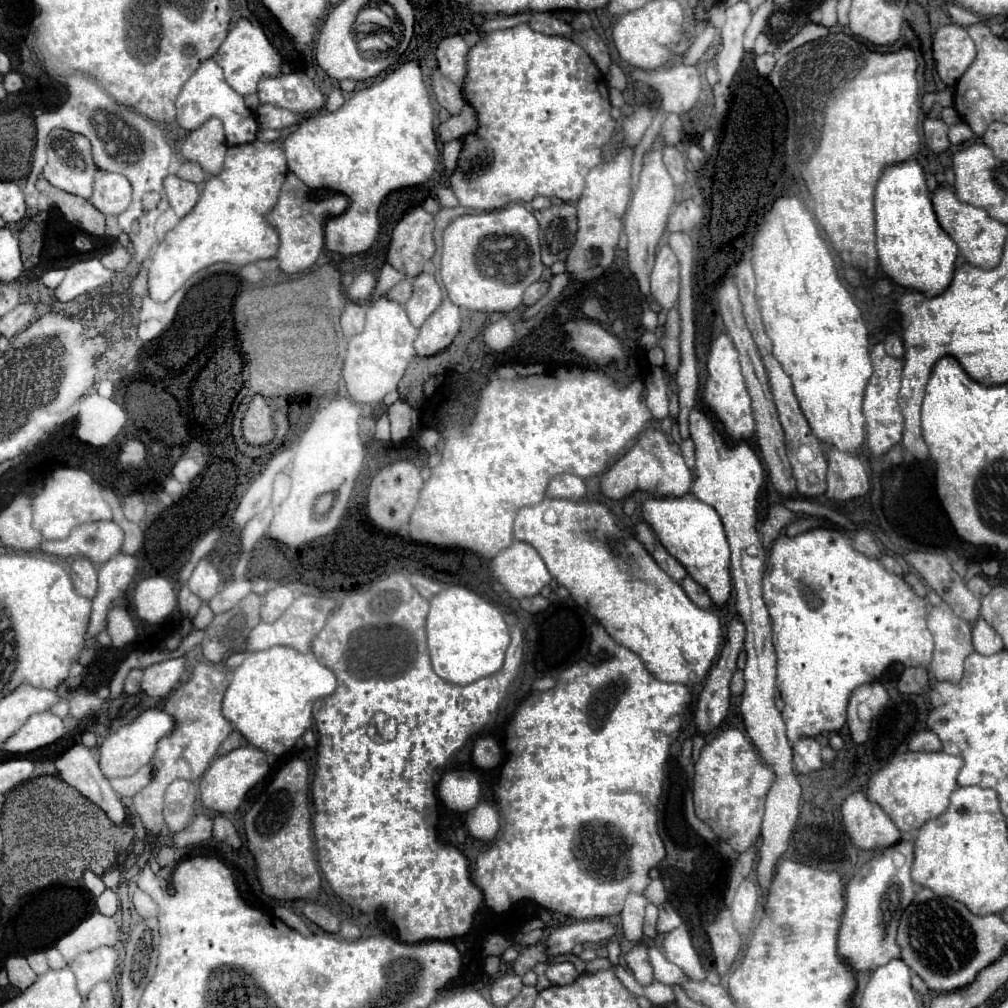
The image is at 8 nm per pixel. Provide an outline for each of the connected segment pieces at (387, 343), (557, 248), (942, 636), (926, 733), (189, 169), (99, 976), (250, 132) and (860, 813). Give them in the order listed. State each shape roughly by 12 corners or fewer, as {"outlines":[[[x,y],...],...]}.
{"outlines":[[[384,296],[348,342],[344,384],[358,404],[396,390],[418,330]],[[576,206],[534,212],[542,262],[566,260],[576,236]],[[942,602],[928,614],[930,672],[958,682],[974,652],[972,624]],[[920,730],[910,738],[908,748],[938,752],[940,740],[930,730]],[[184,162],[176,176],[194,184],[206,178],[196,162]],[[116,950],[84,952],[68,964],[86,996],[96,982],[110,980]],[[208,58],[176,98],[178,124],[196,130],[216,116],[226,142],[258,134],[244,98]],[[850,794],[842,818],[862,850],[888,848],[902,832],[864,794]]]}

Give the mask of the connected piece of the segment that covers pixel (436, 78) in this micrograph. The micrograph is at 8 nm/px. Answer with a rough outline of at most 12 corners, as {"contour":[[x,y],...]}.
{"contour":[[432,72],[432,90],[438,104],[450,114],[464,106],[460,88]]}

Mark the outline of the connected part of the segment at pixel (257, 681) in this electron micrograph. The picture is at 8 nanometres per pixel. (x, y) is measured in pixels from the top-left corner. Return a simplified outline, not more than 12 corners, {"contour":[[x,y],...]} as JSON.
{"contour":[[274,646],[232,672],[222,714],[290,752],[336,690],[312,652]]}

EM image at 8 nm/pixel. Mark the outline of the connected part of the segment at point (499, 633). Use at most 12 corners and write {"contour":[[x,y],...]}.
{"contour":[[464,586],[430,600],[432,668],[452,684],[498,672],[500,610]]}

